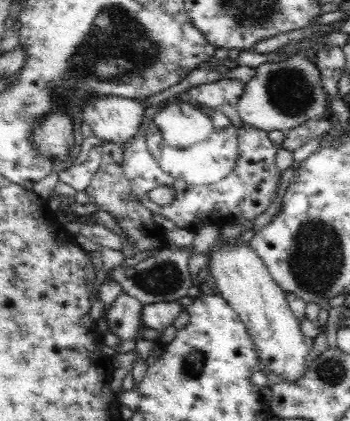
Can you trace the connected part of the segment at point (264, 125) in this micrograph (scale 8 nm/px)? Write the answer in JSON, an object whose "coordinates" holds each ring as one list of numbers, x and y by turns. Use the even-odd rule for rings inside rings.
{"coordinates":[[292,53,286,55,284,59,266,61,254,67,254,77,245,82,244,90,240,100,236,105,236,110,242,121,262,129,262,131,278,131,286,132,297,125,304,122,315,120,318,118,326,118,329,114,329,100,326,100,326,91,320,80,320,70,315,60,306,55,306,53]]}

